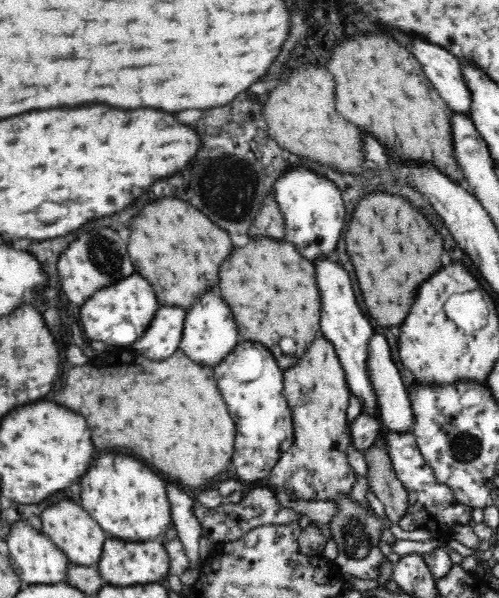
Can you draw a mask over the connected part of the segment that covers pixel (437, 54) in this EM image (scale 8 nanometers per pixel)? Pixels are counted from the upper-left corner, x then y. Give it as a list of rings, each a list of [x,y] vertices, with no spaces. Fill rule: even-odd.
[[[412,38],[414,56],[453,114],[472,118],[472,94],[456,57],[424,39]]]

